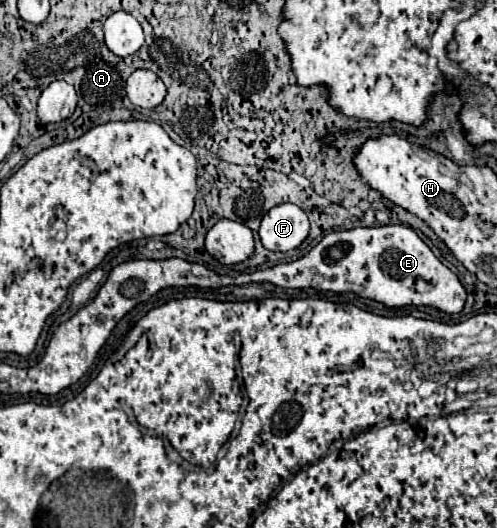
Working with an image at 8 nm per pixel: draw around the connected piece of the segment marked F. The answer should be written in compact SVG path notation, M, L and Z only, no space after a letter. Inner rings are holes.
M293 203L273 207L261 221L259 237L265 249L291 251L297 249L309 235L309 221L303 209Z

